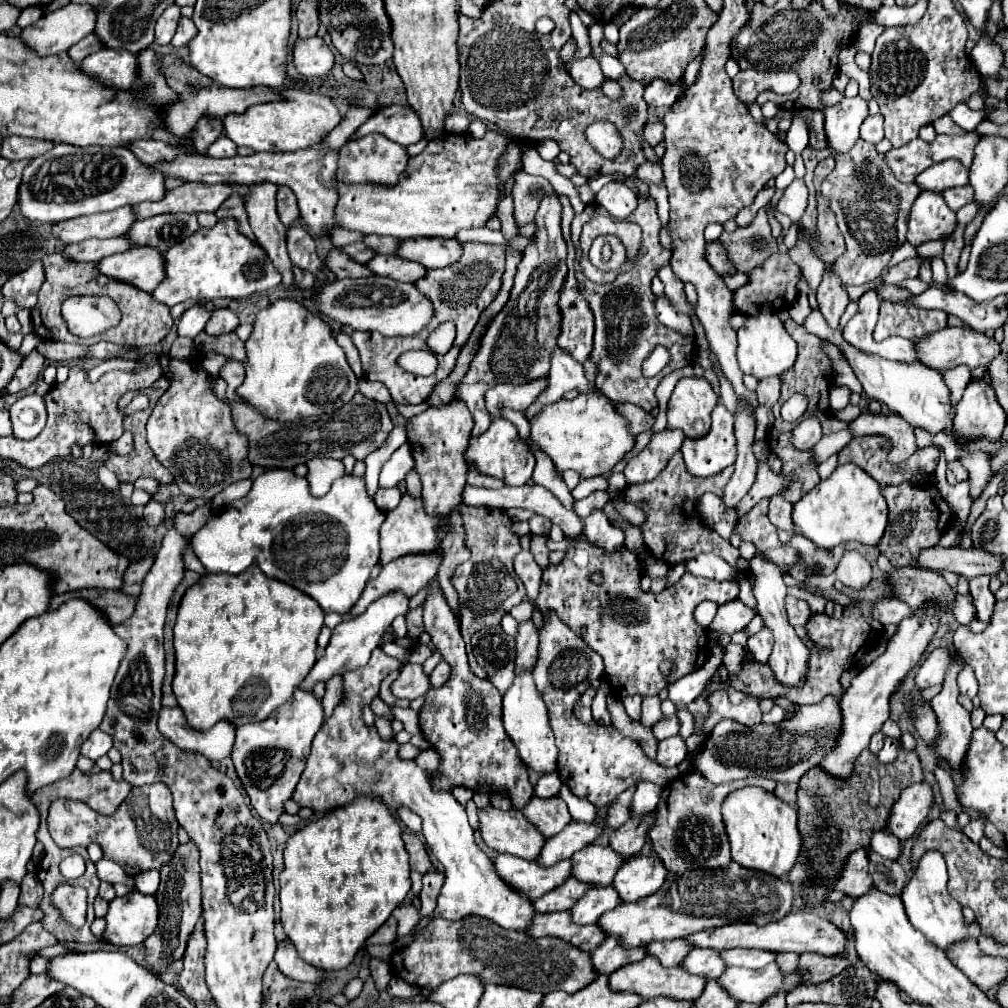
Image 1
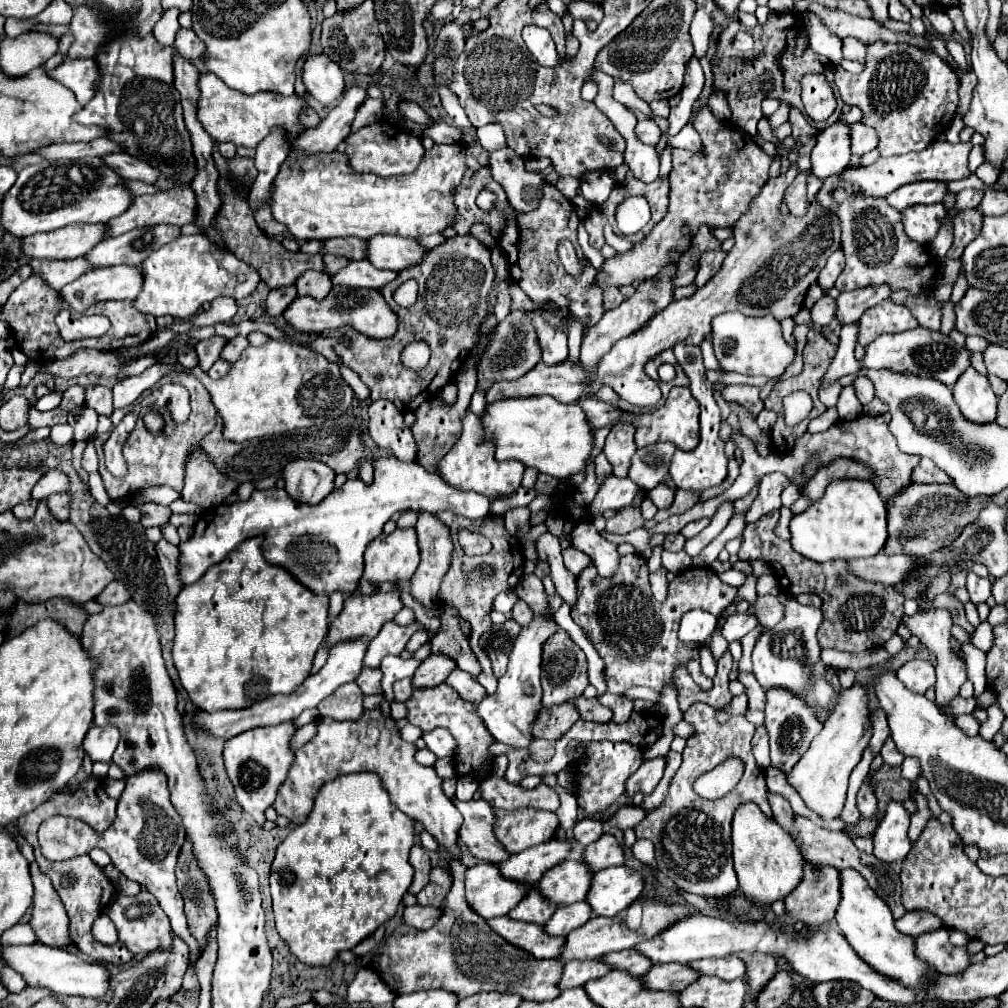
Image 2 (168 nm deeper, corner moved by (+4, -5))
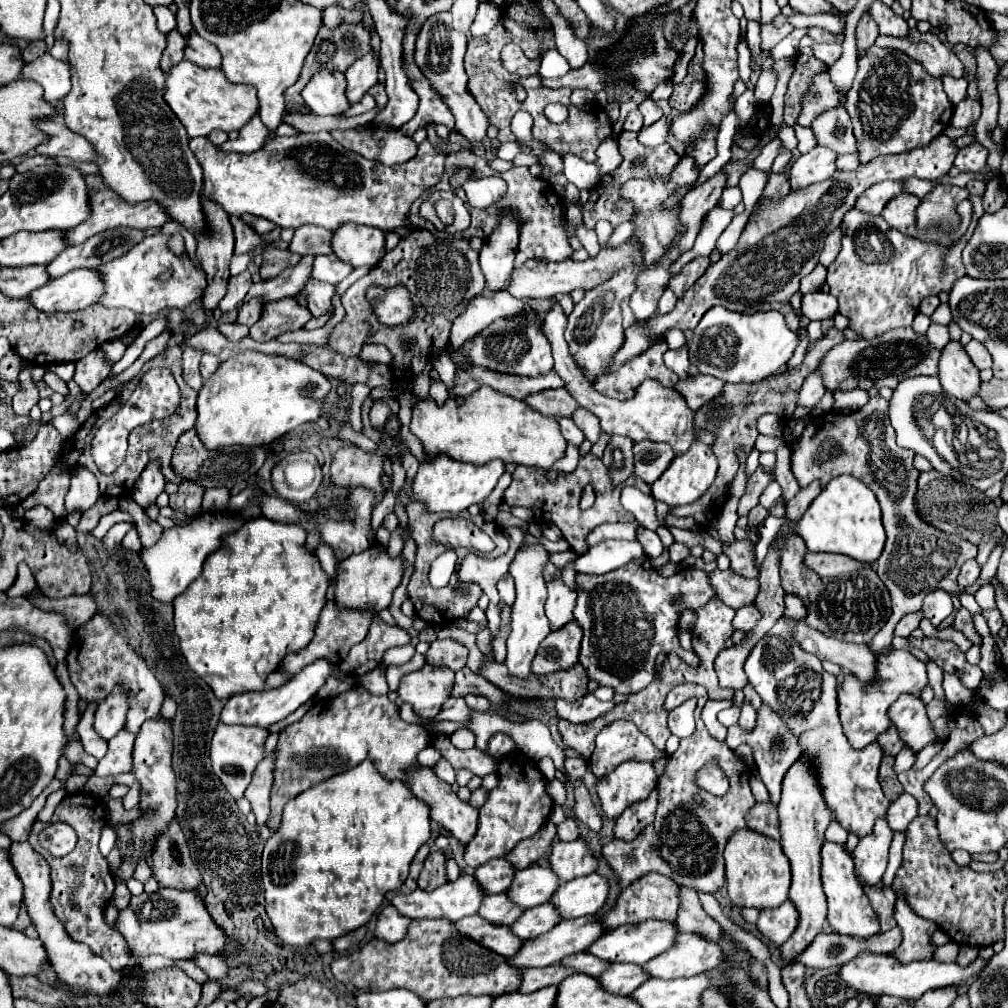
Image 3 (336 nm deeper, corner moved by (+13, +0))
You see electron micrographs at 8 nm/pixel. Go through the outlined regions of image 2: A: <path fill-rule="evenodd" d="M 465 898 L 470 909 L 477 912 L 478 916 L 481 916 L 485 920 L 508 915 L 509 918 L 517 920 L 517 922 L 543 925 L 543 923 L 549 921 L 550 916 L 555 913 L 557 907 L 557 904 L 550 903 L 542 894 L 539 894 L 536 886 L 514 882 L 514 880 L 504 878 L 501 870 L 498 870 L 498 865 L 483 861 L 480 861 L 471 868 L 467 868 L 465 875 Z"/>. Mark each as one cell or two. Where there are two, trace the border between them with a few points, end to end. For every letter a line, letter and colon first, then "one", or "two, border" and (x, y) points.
A: two, border (531, 887), (519, 900), (508, 914)

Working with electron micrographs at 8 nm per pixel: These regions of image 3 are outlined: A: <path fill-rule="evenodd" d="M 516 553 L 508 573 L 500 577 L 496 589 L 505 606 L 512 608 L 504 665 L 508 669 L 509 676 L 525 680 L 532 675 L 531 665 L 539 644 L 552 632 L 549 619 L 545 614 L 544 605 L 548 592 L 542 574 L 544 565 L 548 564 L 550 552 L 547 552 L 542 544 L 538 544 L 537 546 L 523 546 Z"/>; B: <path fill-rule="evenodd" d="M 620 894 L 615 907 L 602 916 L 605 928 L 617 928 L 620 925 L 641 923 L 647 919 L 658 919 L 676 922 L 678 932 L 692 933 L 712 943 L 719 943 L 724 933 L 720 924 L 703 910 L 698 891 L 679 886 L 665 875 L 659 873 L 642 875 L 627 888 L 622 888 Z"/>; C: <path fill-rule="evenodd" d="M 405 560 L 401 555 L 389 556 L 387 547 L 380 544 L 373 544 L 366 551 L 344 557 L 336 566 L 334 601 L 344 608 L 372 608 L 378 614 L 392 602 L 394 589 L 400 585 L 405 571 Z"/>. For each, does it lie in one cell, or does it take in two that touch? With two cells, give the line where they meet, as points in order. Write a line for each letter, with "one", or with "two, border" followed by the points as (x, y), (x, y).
A: two, border (508, 571), (515, 587), (512, 607)
B: two, border (680, 886), (679, 904), (676, 921)
C: one

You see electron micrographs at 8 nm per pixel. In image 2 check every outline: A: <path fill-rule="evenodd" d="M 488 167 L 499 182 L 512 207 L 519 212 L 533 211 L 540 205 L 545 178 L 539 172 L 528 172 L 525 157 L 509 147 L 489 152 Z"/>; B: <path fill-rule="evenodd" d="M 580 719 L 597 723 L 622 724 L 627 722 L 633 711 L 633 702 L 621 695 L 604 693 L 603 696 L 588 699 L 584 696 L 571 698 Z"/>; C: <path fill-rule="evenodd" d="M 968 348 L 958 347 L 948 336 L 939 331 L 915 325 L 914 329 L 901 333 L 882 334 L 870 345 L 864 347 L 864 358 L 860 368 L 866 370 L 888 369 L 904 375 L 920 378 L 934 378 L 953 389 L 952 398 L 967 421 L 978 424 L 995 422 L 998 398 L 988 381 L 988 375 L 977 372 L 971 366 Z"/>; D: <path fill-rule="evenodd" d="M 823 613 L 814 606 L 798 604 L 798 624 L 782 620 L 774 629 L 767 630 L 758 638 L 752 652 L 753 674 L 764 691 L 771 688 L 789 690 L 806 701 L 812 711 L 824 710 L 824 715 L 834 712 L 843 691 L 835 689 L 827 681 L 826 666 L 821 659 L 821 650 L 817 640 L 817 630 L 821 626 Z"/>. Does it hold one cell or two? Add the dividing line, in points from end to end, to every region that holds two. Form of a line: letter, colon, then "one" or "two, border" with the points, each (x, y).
A: one
B: two, border (597, 697), (596, 699), (610, 710), (609, 722)
C: two, border (970, 366), (957, 378), (952, 388)
D: one

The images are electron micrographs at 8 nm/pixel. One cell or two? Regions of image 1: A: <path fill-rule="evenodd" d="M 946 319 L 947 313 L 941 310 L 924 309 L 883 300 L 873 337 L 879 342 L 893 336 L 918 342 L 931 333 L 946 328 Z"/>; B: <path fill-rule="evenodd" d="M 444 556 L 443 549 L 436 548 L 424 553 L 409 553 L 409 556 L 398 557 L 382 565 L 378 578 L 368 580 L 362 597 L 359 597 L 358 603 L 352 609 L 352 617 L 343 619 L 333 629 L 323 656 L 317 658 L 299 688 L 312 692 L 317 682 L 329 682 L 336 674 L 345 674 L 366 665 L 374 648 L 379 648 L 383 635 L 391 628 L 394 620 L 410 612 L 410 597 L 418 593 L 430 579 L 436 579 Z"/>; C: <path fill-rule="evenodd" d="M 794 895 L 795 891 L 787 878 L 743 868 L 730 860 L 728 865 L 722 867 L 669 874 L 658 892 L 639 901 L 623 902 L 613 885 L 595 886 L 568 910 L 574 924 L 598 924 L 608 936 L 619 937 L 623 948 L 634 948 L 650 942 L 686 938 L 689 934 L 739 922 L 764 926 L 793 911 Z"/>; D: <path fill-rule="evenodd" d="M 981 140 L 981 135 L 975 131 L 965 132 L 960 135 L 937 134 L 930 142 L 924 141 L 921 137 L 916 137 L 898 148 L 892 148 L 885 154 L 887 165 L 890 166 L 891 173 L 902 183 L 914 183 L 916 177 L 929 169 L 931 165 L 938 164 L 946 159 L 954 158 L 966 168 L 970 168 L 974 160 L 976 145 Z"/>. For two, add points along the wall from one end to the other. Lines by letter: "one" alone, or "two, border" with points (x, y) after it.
A: one
B: two, border (409, 598), (400, 589), (396, 589), (382, 594), (360, 614), (352, 616)
C: two, border (623, 902), (606, 911), (597, 920), (597, 923)
D: one

